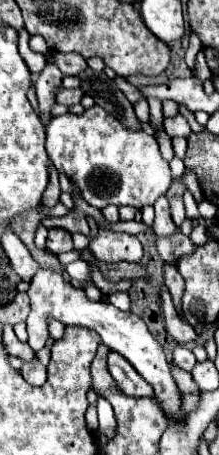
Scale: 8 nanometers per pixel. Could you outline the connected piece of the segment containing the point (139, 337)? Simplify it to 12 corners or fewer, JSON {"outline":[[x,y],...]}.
{"outline":[[59,269],[27,293],[27,343],[45,347],[49,319],[101,335],[155,389],[169,421],[181,393],[141,317],[89,301]]}

